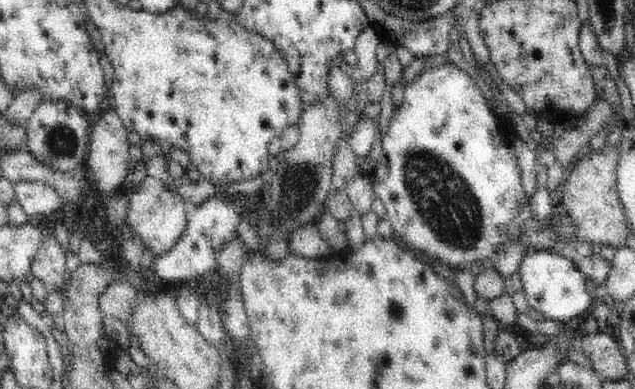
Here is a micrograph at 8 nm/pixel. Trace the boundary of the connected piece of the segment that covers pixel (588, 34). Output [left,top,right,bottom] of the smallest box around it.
[579,19,617,75]

